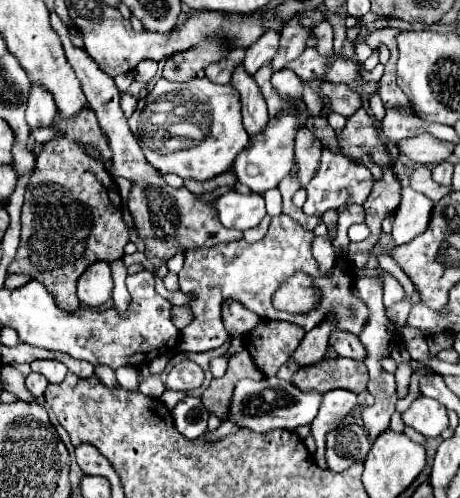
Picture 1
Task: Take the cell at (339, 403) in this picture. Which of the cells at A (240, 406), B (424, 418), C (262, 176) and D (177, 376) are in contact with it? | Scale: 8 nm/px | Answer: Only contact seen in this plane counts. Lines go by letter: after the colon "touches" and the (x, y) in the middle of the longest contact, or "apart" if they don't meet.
A: touches (318, 409)
B: apart
C: apart
D: apart

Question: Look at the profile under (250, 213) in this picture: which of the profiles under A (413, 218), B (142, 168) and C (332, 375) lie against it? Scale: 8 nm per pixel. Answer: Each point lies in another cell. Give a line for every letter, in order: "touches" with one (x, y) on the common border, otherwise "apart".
A: apart
B: touches (221, 222)
C: apart

